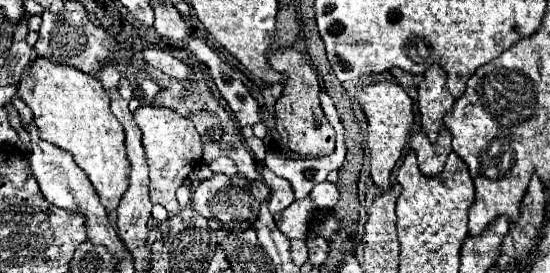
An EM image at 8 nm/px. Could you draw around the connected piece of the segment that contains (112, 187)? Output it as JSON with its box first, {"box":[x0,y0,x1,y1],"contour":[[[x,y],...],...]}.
{"box":[18,59,130,211],"contour":[[[36,59],[22,75],[18,91],[22,101],[32,109],[42,139],[68,151],[92,181],[102,205],[114,211],[128,187],[130,161],[126,155],[124,129],[110,111],[110,101],[100,81],[78,69],[54,65],[48,59]]]}

